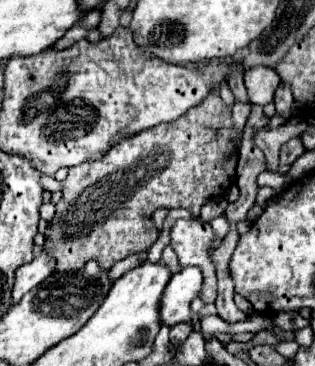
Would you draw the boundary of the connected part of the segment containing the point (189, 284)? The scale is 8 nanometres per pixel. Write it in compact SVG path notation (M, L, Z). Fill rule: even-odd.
M188 266L182 272L174 274L168 282L168 292L164 292L164 308L160 308L160 320L164 326L174 326L178 322L190 322L190 302L198 296L202 288L202 272L196 266Z

